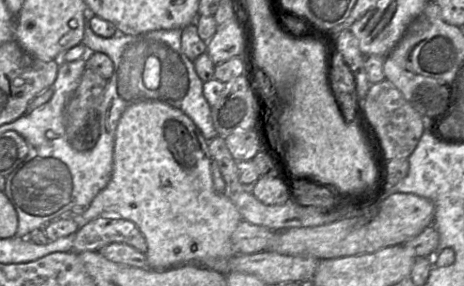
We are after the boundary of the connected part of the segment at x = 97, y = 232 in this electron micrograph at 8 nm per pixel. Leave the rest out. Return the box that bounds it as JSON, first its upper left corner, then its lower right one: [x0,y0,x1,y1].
[72,216,147,253]

